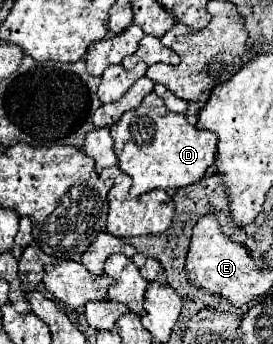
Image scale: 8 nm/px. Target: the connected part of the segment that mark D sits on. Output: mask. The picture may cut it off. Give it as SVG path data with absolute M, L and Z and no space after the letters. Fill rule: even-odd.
M156 93L146 95L140 107L122 115L110 127L110 135L118 155L118 167L132 177L132 197L154 189L180 189L200 181L214 163L218 143L214 133L190 125L184 115L170 113Z

